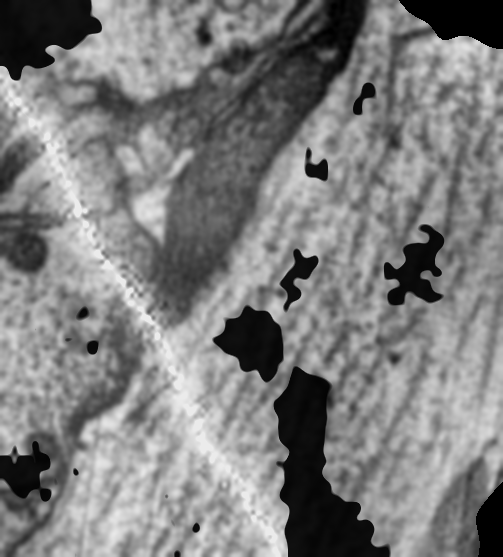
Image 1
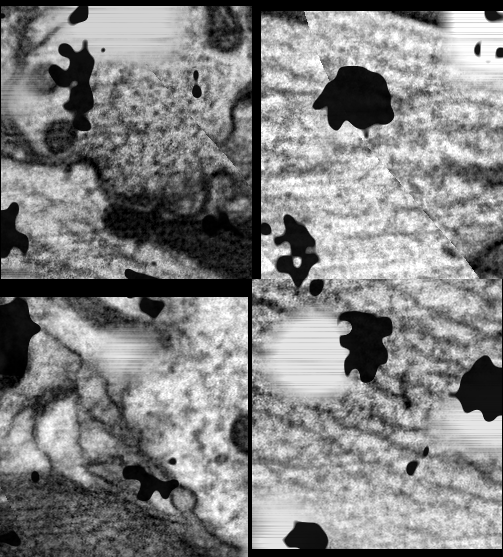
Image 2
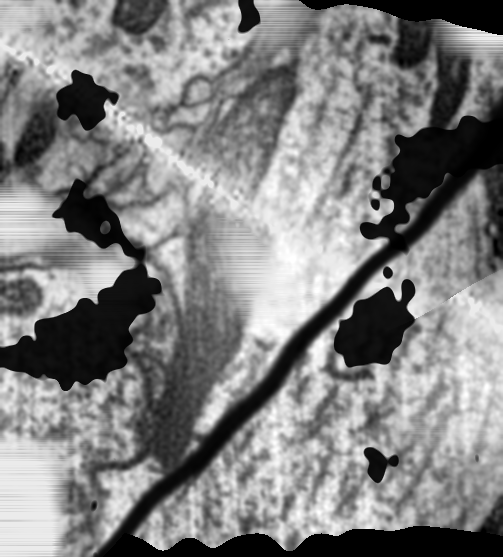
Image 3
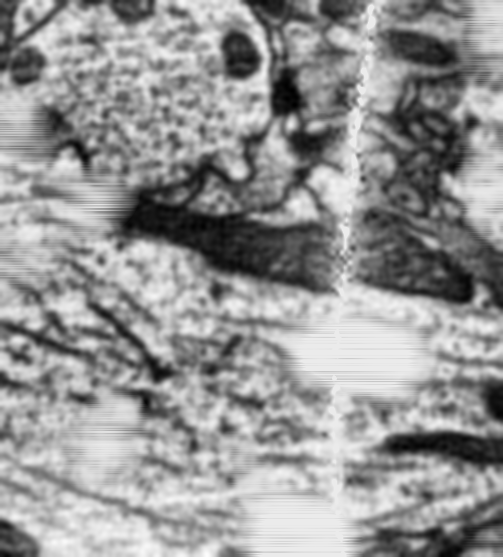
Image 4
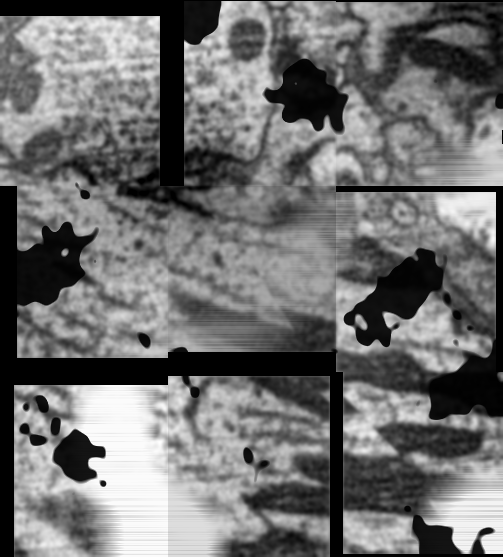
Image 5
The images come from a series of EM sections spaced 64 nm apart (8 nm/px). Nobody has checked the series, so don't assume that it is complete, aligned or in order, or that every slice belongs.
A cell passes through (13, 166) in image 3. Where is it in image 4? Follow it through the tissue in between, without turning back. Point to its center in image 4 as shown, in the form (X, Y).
(433, 47)

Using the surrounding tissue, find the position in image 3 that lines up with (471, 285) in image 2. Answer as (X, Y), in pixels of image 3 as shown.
(254, 358)

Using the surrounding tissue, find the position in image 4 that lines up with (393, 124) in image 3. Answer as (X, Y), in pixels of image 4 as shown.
(441, 402)

